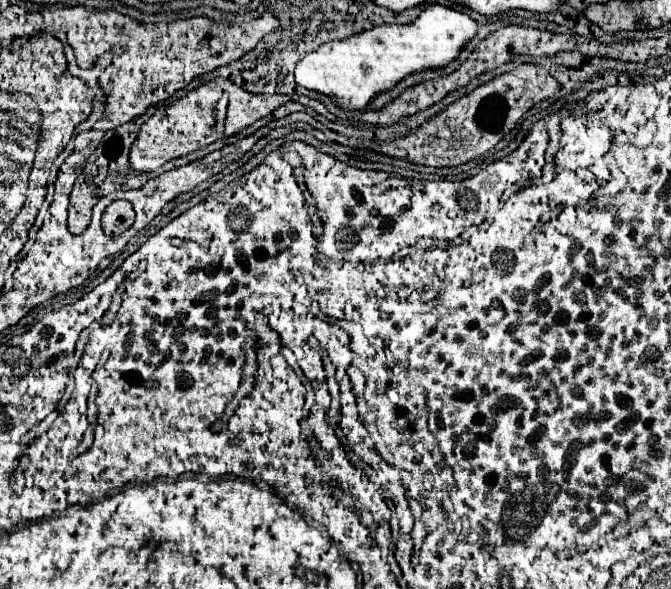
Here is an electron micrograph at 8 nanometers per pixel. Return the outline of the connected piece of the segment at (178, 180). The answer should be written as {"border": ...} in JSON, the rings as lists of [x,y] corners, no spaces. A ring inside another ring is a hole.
{"border":[[[212,151],[212,153],[208,153],[208,155],[202,157],[202,159],[196,159],[196,161],[188,163],[188,165],[182,165],[182,167],[178,167],[178,169],[166,171],[166,173],[162,173],[162,175],[158,175],[158,177],[148,179],[148,183],[146,183],[144,187],[140,187],[140,189],[130,189],[130,191],[120,191],[120,189],[118,189],[116,195],[112,195],[112,197],[120,197],[120,199],[132,201],[134,211],[136,211],[136,221],[134,221],[132,227],[136,227],[136,233],[138,233],[138,231],[144,229],[144,227],[160,213],[160,209],[162,209],[168,201],[172,201],[178,193],[184,193],[184,191],[194,189],[200,181],[206,181],[208,177],[220,173],[222,169],[224,169],[222,155],[216,159],[216,151]]]}

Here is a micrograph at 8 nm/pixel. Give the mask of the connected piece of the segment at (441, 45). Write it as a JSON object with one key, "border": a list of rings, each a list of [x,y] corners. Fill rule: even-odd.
{"border":[[[432,3],[422,9],[418,19],[408,25],[376,25],[346,39],[330,41],[308,53],[296,65],[296,83],[328,95],[342,109],[362,109],[374,95],[390,89],[414,71],[446,67],[458,57],[458,51],[478,31],[478,25],[466,13]]]}

